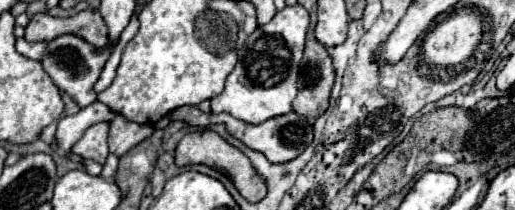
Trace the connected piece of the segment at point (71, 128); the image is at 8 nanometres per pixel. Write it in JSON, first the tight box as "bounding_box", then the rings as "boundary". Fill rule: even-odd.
{"bounding_box":[56,101,114,153],"boundary":[[[94,101],[92,105],[80,109],[76,115],[66,115],[60,119],[58,123],[58,131],[56,131],[56,139],[60,143],[60,149],[64,153],[70,153],[72,145],[84,135],[84,131],[98,123],[98,121],[110,121],[110,117],[114,117],[114,113],[102,105],[100,101]]]}

